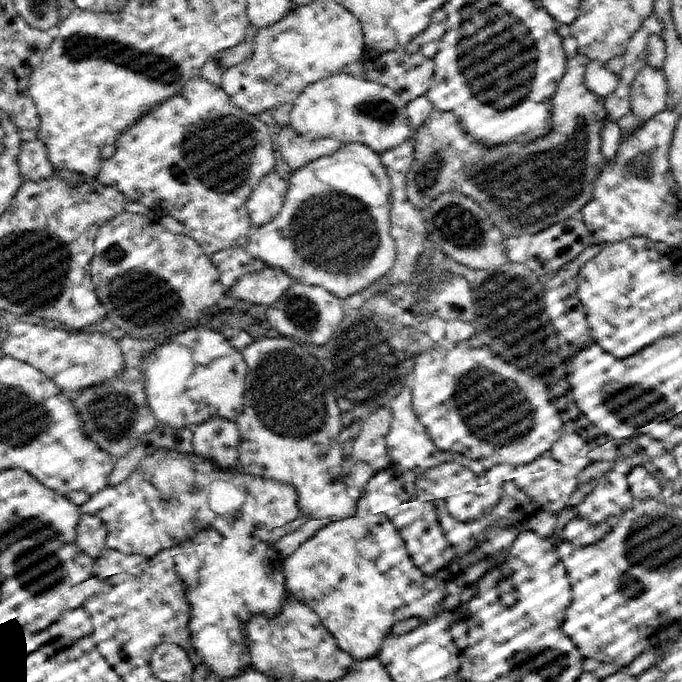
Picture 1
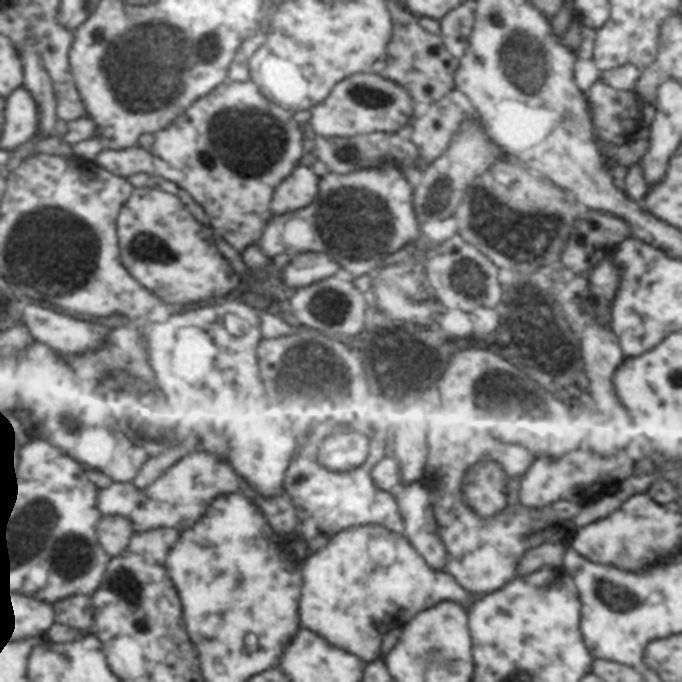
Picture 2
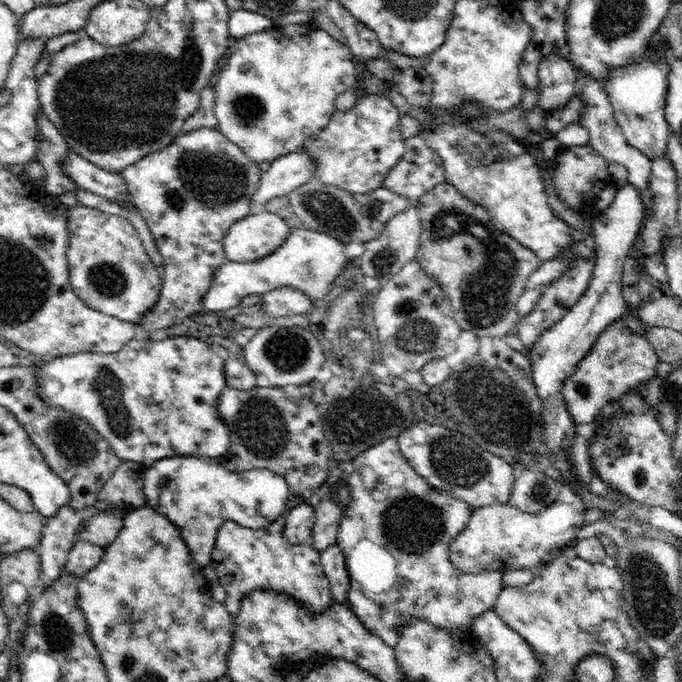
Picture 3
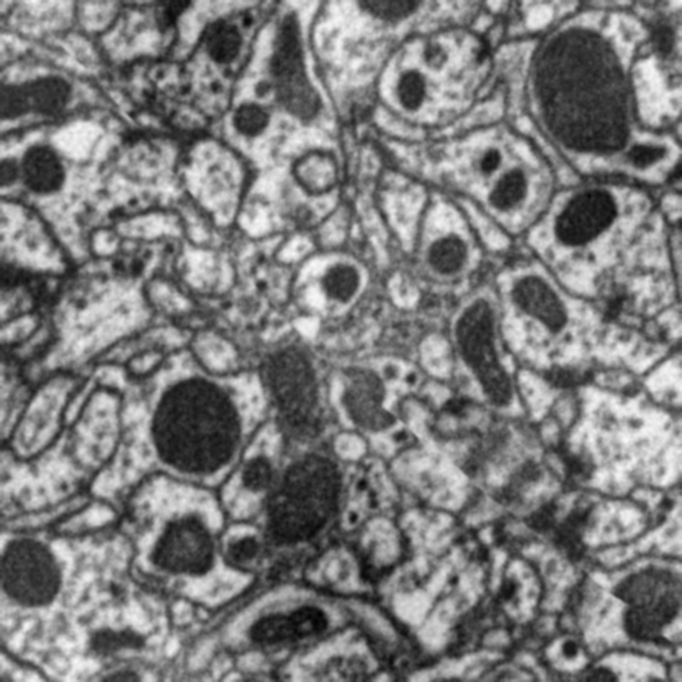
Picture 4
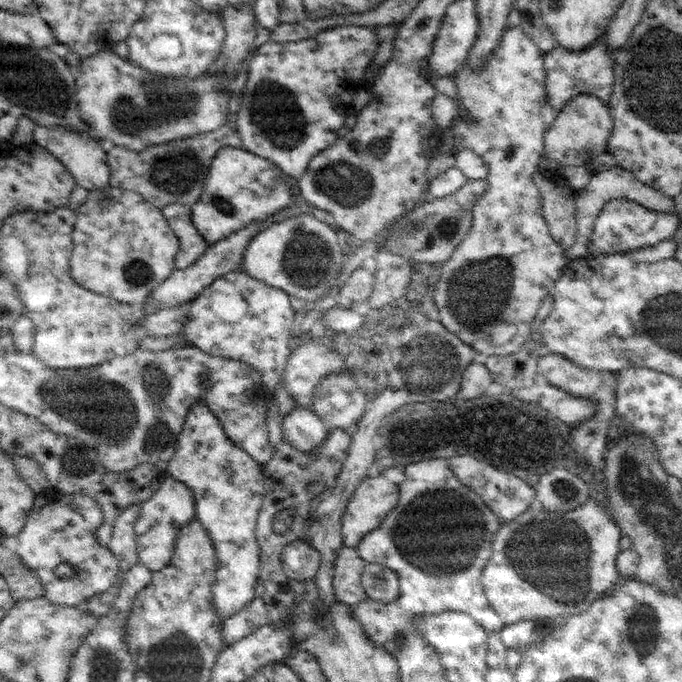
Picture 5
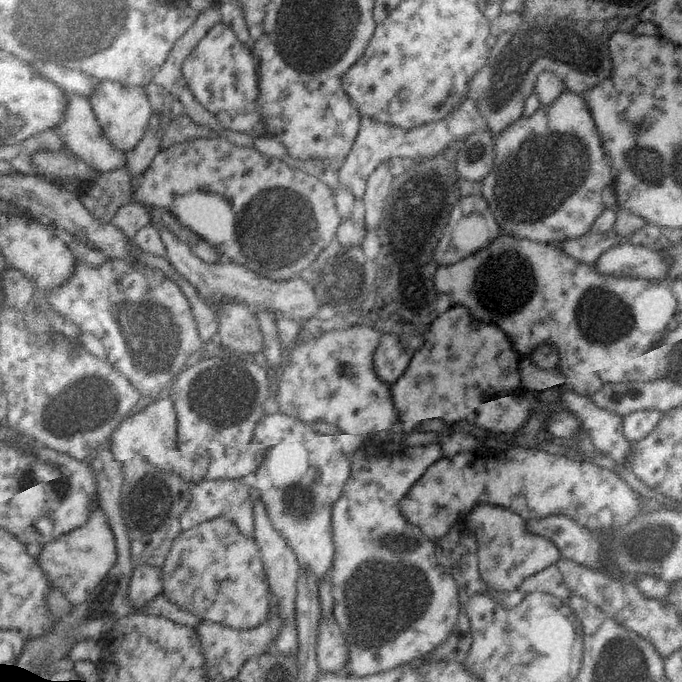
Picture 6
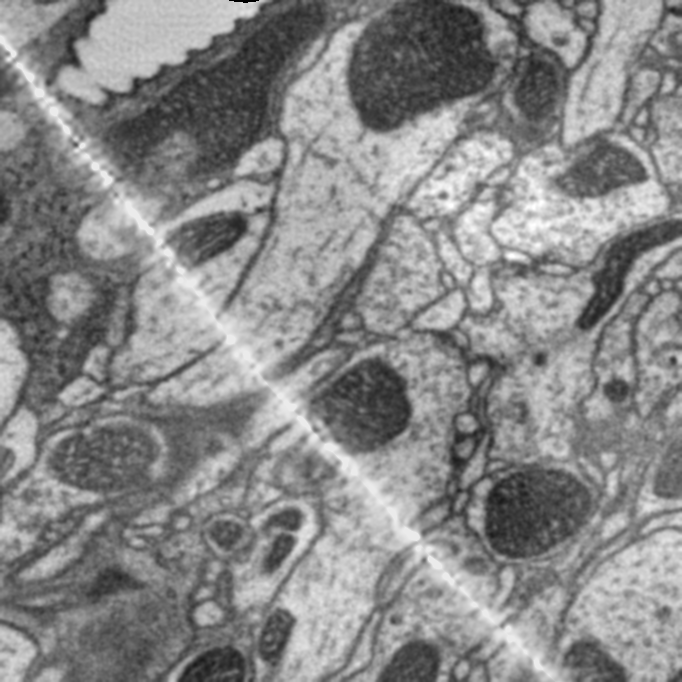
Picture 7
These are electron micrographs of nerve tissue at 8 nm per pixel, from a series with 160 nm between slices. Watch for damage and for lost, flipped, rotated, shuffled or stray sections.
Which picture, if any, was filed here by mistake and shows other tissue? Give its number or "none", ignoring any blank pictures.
7

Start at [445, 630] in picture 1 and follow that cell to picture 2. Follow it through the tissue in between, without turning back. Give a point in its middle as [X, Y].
[434, 655]

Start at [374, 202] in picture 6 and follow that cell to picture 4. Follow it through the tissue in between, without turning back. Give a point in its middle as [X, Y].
[337, 571]

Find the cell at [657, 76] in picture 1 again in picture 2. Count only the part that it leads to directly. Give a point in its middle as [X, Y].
[674, 105]

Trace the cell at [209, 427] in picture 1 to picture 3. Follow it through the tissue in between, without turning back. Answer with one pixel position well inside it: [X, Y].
[198, 494]

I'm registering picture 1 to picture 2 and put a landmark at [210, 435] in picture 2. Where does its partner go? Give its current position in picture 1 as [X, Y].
[172, 451]

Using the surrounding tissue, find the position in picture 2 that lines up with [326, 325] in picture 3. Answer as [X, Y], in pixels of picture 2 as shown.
[373, 278]

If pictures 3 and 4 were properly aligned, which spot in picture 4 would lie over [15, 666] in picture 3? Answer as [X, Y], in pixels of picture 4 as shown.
[27, 41]

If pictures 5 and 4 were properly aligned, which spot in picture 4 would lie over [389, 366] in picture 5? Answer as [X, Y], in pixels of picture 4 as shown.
[343, 343]

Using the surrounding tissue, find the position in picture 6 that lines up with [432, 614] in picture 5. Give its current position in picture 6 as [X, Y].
[586, 294]

